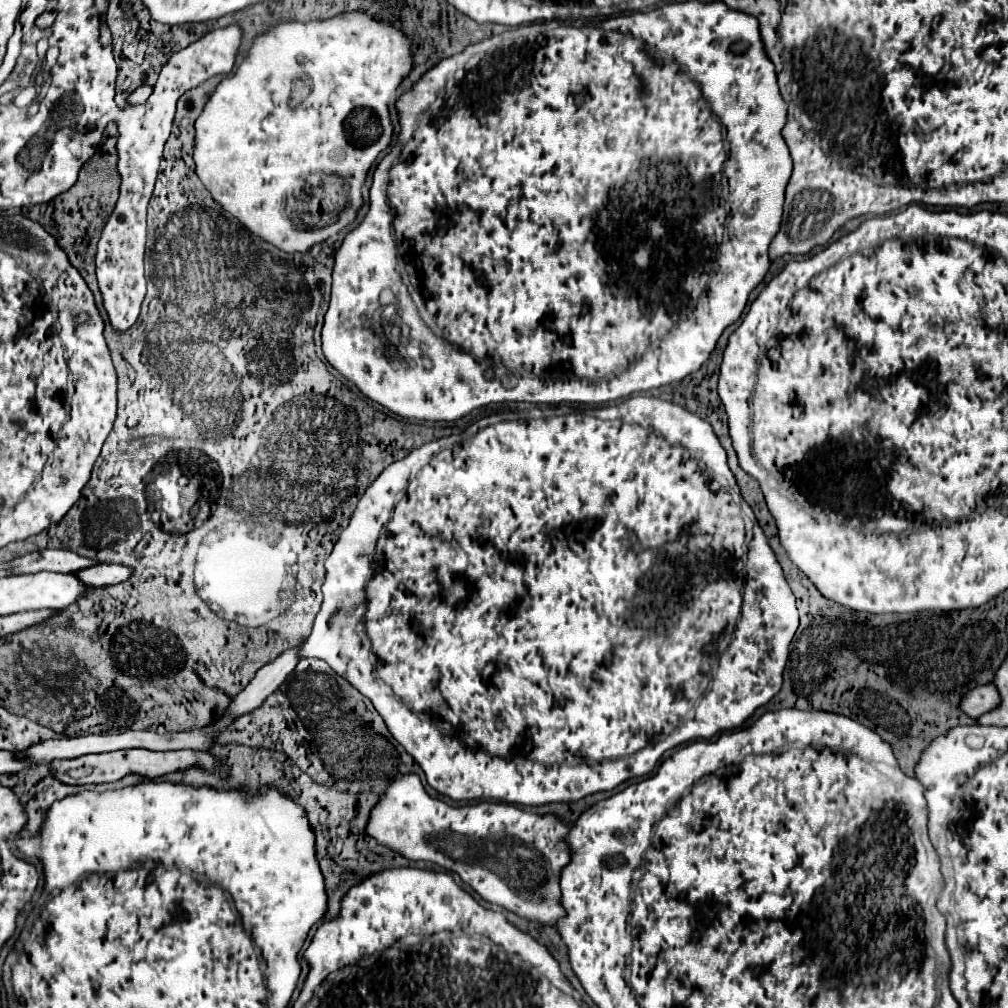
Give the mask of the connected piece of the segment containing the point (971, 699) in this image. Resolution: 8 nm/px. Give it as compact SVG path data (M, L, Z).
M979 685L979 687L971 689L971 691L961 699L961 711L963 711L967 717L977 719L981 713L991 711L997 703L999 703L997 689L995 689L993 685Z

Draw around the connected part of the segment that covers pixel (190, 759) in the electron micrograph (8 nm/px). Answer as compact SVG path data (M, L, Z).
M123 749L123 751L113 751L113 753L101 753L101 755L83 755L77 759L65 759L65 761L51 761L49 771L57 781L65 785L85 785L85 783L105 783L105 781L119 781L121 777L129 773L137 773L143 777L161 777L165 773L177 771L177 769L187 769L189 765L197 763L203 767L213 767L215 757L203 751L147 751L147 749Z

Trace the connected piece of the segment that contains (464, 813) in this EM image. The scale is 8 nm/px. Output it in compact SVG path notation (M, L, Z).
M407 773L391 781L391 785L379 795L377 805L373 805L373 809L369 811L369 825L365 827L365 833L367 837L373 837L379 845L385 845L387 849L393 849L395 853L411 861L429 861L457 873L463 883L467 883L487 903L499 905L521 919L537 921L545 927L557 927L557 921L565 917L565 909L561 909L561 889L557 881L561 877L561 869L565 869L565 865L571 861L571 849L567 843L567 835L571 829L573 823L567 823L553 813L535 815L505 803L483 801L477 805L449 807L447 803L429 797L423 791L419 777Z

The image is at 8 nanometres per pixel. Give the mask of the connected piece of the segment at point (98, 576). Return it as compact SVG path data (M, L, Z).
M93 565L93 569L81 569L81 573L77 573L77 577L81 575L81 581L85 581L85 585L93 585L93 587L103 587L103 585L113 585L113 583L121 583L127 581L131 575L129 567L123 565Z

